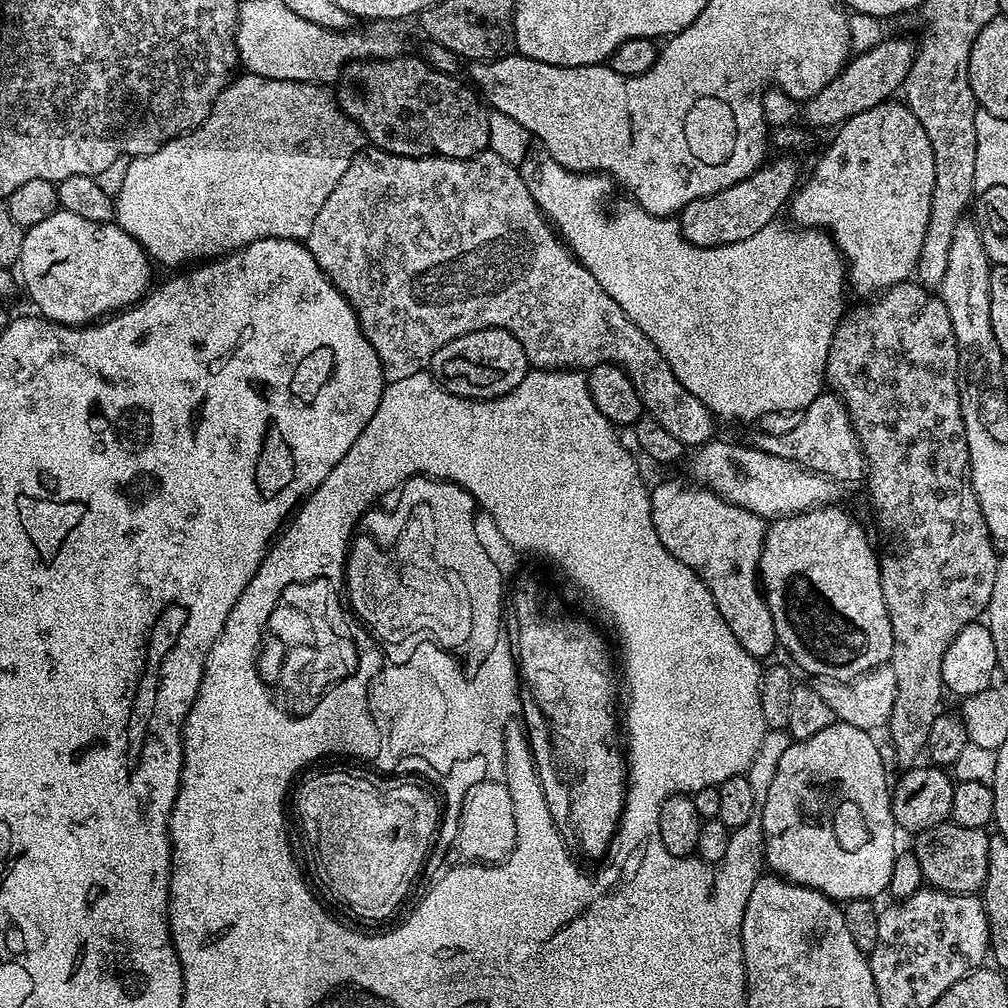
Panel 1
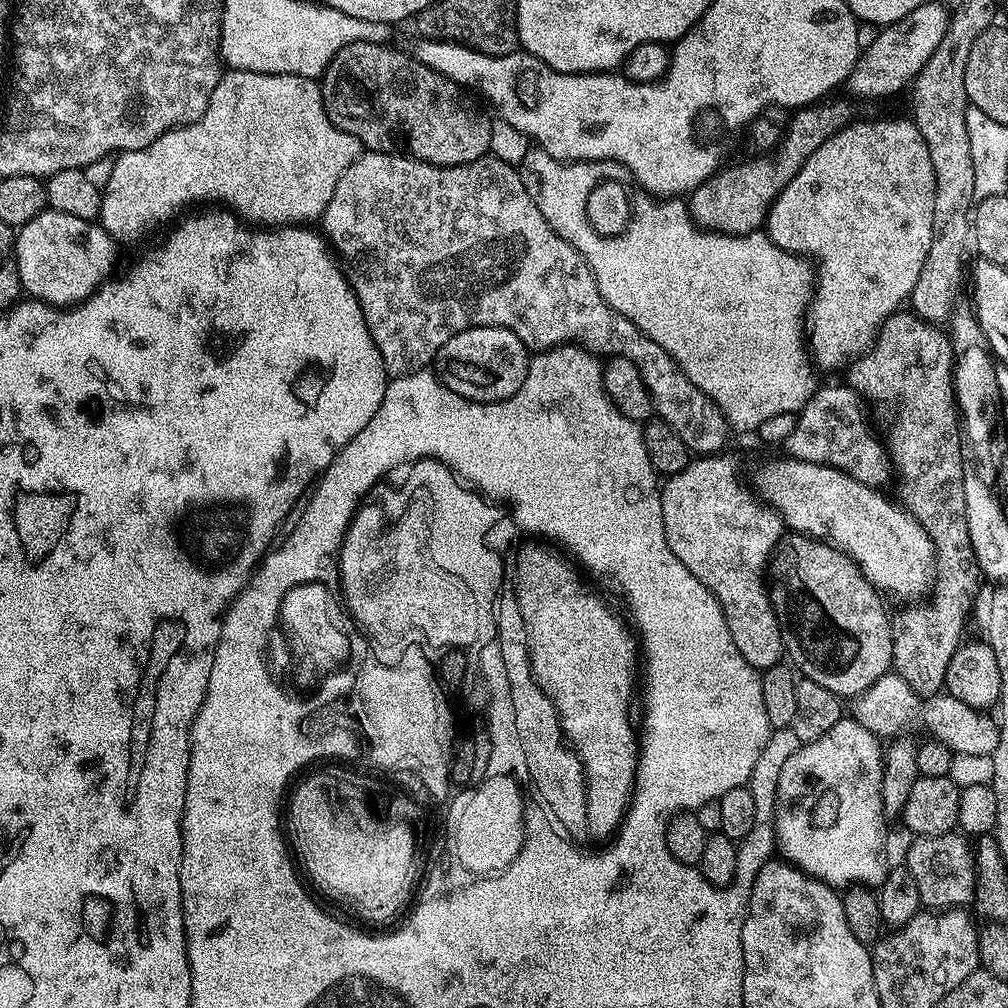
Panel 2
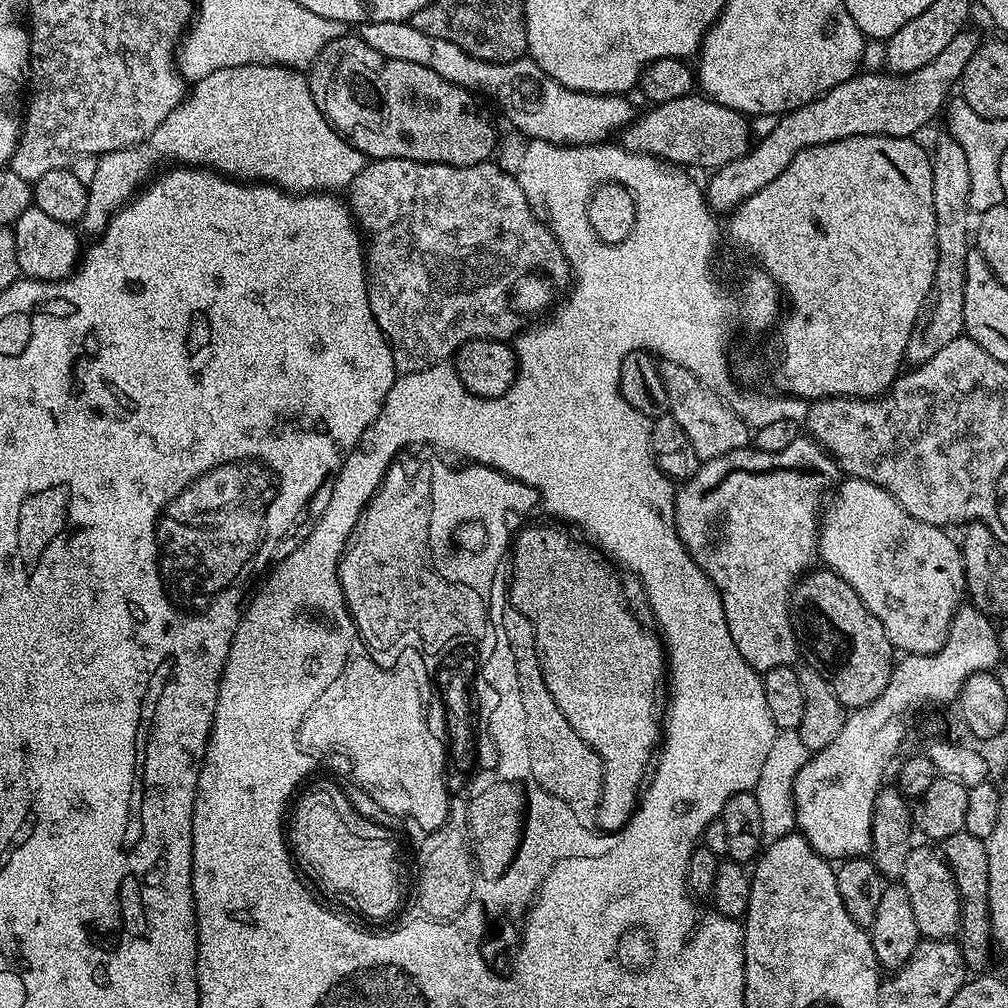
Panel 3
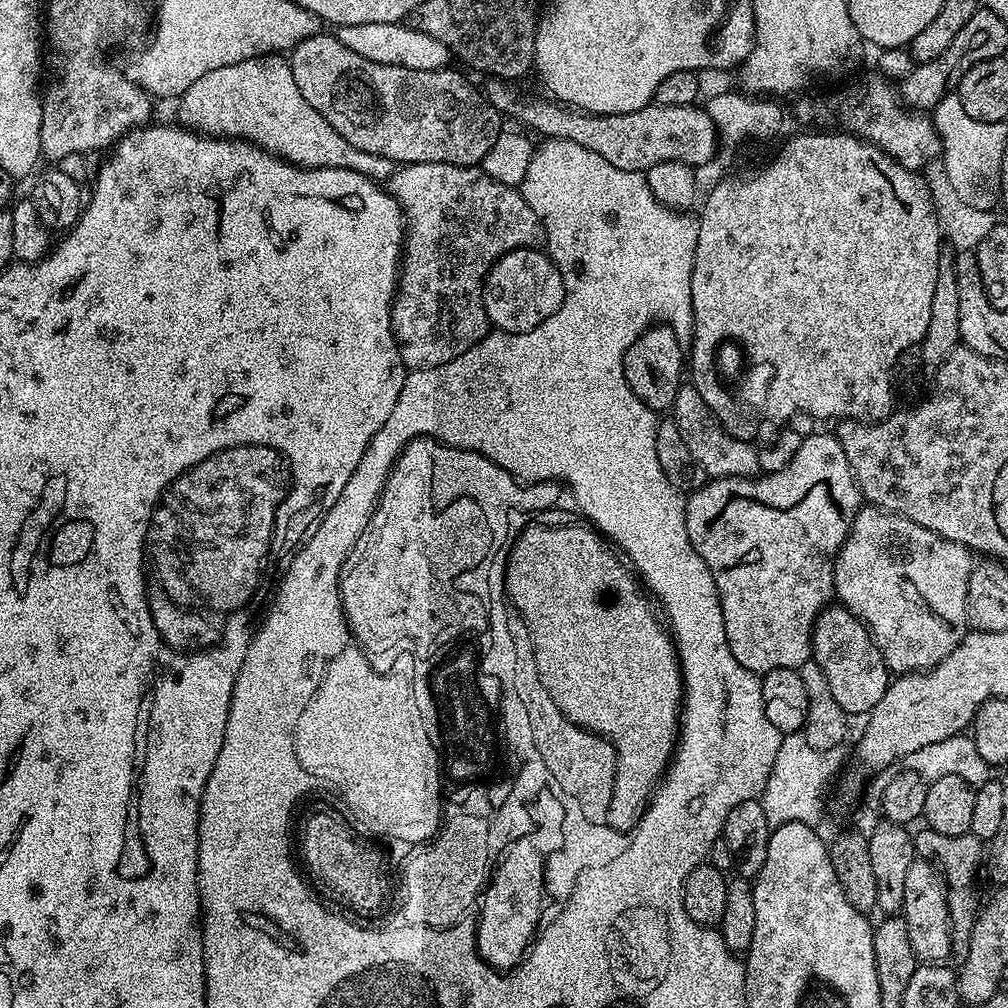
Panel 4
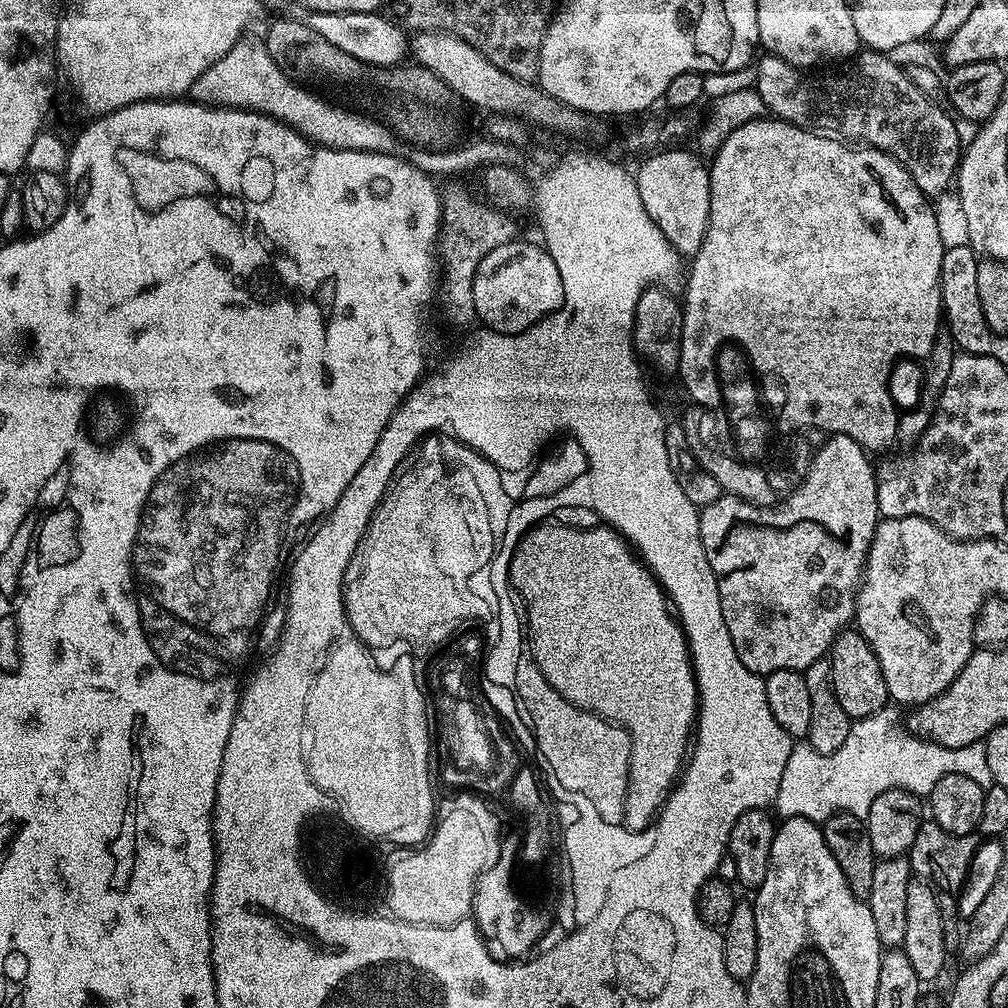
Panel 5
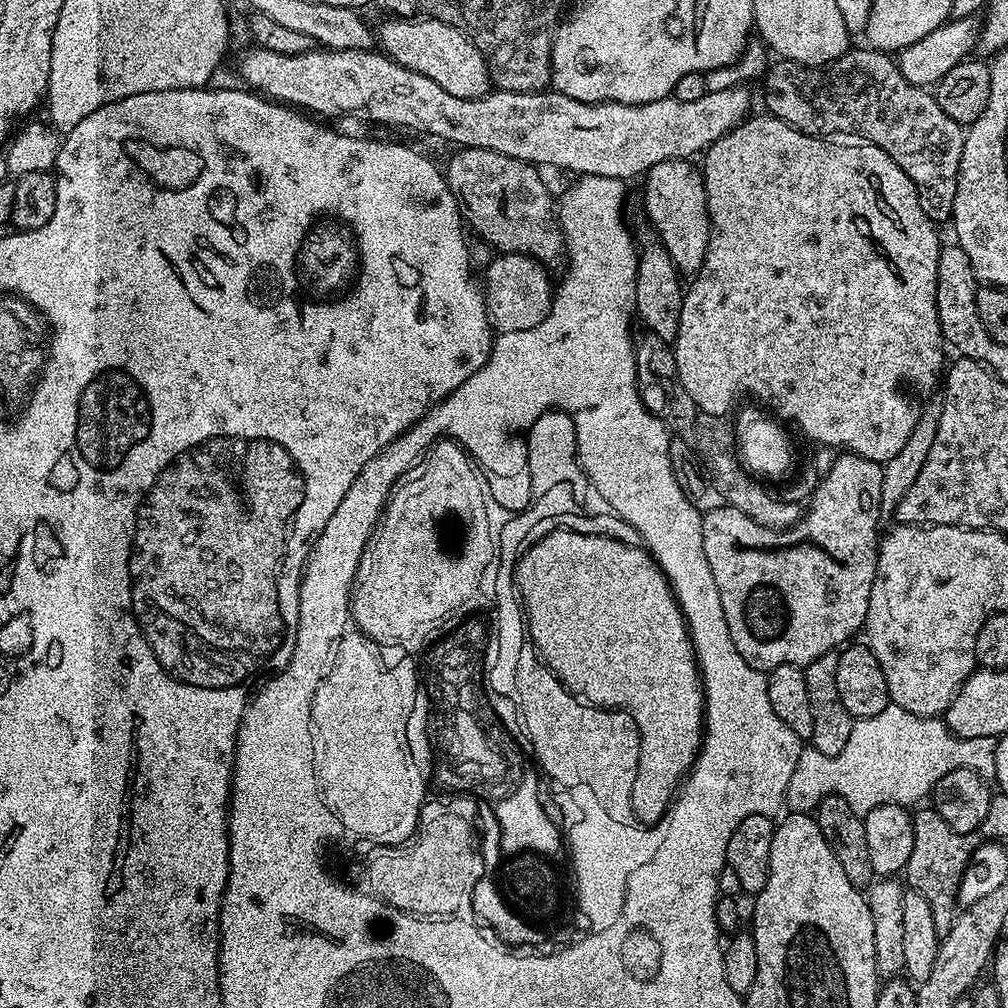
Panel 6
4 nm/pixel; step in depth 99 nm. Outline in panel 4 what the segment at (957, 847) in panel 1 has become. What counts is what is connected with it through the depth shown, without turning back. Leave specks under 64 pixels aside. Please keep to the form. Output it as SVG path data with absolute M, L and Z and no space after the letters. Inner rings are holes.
M918 858L906 874L906 898L902 917L909 934L910 946L917 961L925 964L944 964L952 955L952 923L948 909L948 890L936 871L935 863Z

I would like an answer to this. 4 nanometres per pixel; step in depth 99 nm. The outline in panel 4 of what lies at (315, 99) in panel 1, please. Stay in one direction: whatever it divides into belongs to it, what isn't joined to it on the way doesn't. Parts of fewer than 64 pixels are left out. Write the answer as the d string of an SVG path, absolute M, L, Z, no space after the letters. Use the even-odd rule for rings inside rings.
M280 54L251 56L230 66L218 66L218 70L202 74L194 86L181 94L177 104L180 105L176 108L175 119L183 127L206 136L250 140L297 168L345 168L377 182L387 181L394 171L393 161L378 154L366 154L366 150L358 150L358 146L350 146L350 142L346 142L346 138L342 138L342 134L338 134L338 130L334 130L334 126L330 126L330 122L326 122L326 118L322 118L306 98L302 98L298 85L294 83L292 65Z

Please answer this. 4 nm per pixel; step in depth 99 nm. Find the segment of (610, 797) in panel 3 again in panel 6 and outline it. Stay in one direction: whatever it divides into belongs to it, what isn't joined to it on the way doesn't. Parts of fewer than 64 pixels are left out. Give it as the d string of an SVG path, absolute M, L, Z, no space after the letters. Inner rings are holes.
M561 526L548 531L545 531L539 538L533 539L519 553L518 559L520 561L516 564L516 584L520 587L520 596L524 599L524 612L528 615L526 631L532 641L532 647L539 652L541 660L548 665L549 670L563 682L564 687L573 696L583 700L585 704L591 707L629 712L634 718L634 722L640 731L640 753L638 754L638 774L634 778L634 786L630 789L632 809L639 823L645 826L654 825L666 815L682 781L687 777L692 765L696 763L702 743L702 733L706 728L704 690L700 670L696 666L696 652L692 648L692 637L688 634L688 626L680 612L680 605L677 604L675 596L672 595L672 588L668 584L668 579L664 577L664 571L652 559L651 552L640 546L626 545L626 543L616 541L614 538L572 533Z

